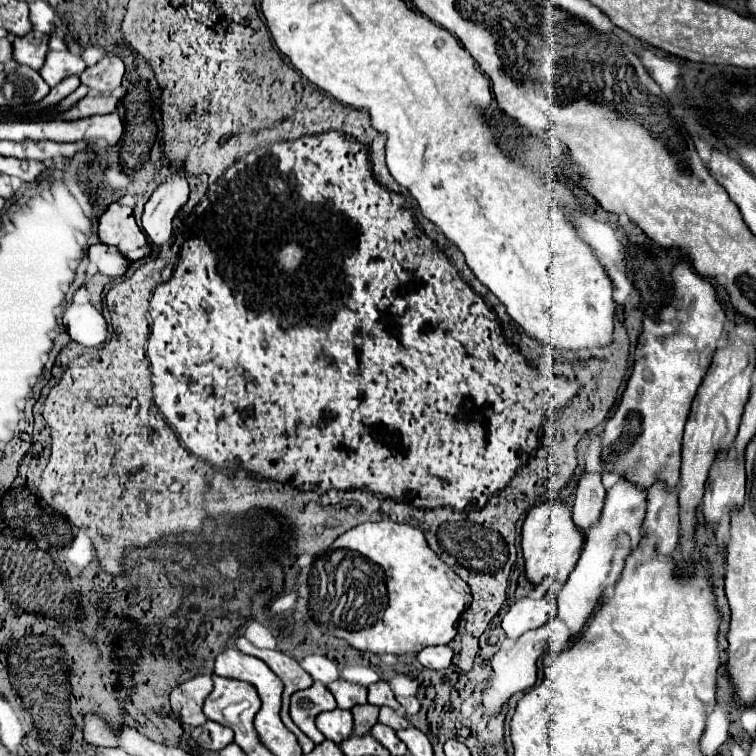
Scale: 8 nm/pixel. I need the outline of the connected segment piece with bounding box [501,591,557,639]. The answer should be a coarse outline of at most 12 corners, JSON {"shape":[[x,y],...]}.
{"shape":[[557,593],[515,601],[503,617],[509,639],[541,627],[557,613]]}

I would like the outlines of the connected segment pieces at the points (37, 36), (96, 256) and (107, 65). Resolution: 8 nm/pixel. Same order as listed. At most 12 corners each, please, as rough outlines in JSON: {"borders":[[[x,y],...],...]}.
{"borders":[[[31,31],[13,41],[15,61],[39,71],[49,35]],[[91,245],[87,257],[101,275],[121,277],[131,263],[115,247]],[[109,53],[81,73],[81,83],[99,93],[121,87],[123,61]]]}

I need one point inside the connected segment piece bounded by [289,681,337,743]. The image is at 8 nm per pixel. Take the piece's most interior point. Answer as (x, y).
(306, 704)

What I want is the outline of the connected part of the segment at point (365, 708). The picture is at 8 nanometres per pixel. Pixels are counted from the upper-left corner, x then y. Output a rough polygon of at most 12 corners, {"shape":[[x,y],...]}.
{"shape":[[353,707],[353,735],[365,735],[377,723],[379,707]]}

